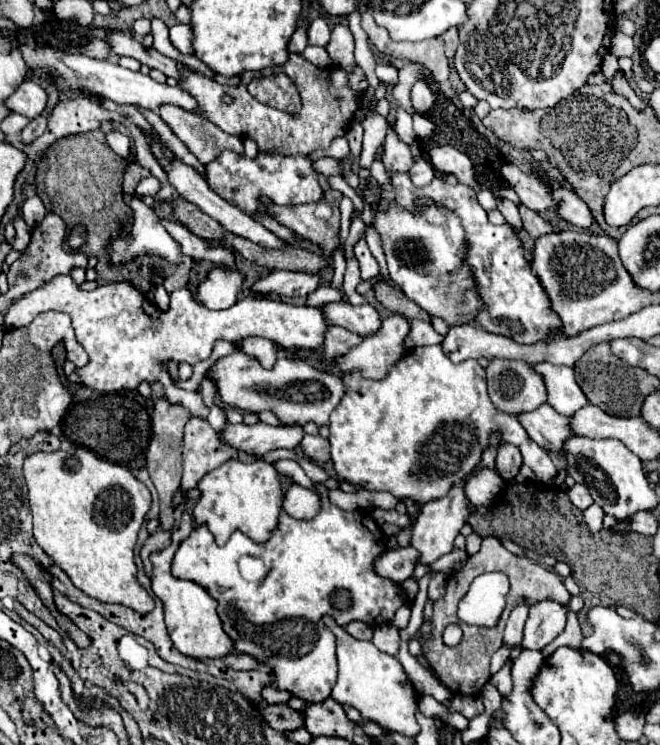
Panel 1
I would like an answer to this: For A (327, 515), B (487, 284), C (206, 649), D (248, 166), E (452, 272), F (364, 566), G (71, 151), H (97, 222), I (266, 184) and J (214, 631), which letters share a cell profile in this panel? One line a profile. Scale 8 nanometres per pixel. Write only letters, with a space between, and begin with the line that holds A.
A F
B
C J
D I
E
G H

